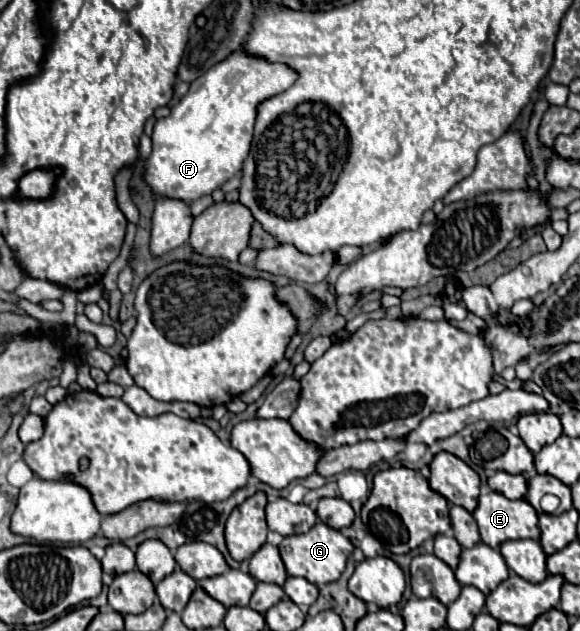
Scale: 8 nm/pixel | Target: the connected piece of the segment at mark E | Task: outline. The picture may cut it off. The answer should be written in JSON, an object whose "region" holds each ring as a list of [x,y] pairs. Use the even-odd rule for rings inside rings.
{"region":[[[496,491],[480,495],[478,507],[474,509],[474,519],[478,523],[478,531],[480,531],[482,541],[486,545],[490,545],[492,549],[500,549],[500,545],[510,539],[538,539],[538,535],[540,535],[538,513],[534,511],[534,507],[530,503],[526,503],[524,499],[512,501]]]}

